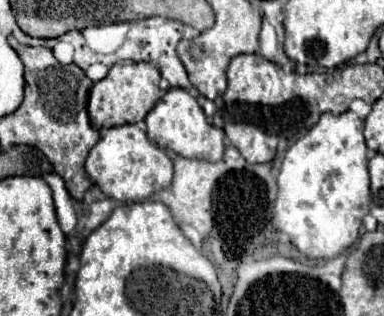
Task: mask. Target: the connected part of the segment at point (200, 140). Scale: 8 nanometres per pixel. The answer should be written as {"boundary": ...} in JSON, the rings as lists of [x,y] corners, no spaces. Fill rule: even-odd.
{"boundary":[[[169,89],[161,101],[147,113],[147,135],[151,141],[155,141],[159,147],[169,149],[181,157],[189,159],[209,159],[219,161],[225,151],[225,131],[213,127],[203,109],[199,107],[197,99],[191,97],[185,89]]]}

